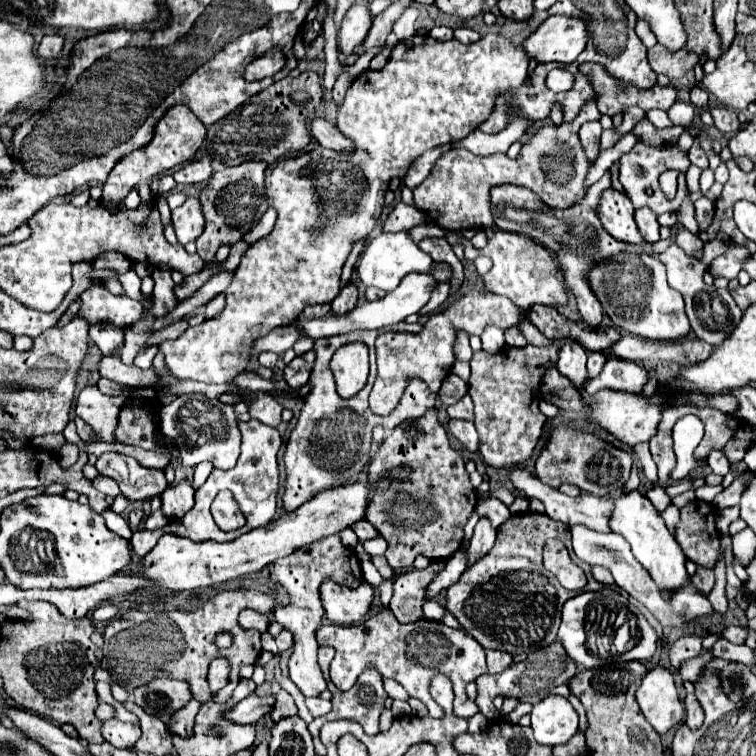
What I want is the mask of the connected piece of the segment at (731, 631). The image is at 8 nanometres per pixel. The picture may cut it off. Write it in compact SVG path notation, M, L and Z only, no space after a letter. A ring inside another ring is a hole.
M728 626L723 629L721 632L722 636L724 636L731 643L742 645L745 643L747 638L747 632L744 628L740 626Z

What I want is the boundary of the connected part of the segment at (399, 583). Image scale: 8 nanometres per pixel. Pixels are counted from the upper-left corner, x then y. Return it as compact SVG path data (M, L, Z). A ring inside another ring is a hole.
M435 560L425 570L409 570L395 576L393 582L393 598L391 598L391 612L403 624L423 620L423 600L425 588L433 580L433 576L443 570L445 562Z

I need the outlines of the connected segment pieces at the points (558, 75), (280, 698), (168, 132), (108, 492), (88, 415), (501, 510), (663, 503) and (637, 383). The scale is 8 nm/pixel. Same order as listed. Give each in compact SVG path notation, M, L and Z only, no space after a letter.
M555 68L546 79L547 86L554 92L565 92L572 88L575 77L564 68Z
M281 690L275 698L277 698L277 702L275 702L275 708L271 712L271 720L273 722L279 722L281 718L289 718L289 716L297 714L297 706L295 706L291 694L287 694L285 690Z
M173 106L159 120L153 140L147 146L143 146L143 148L131 152L129 156L125 156L123 160L119 160L119 164L115 164L115 168L111 170L111 174L103 186L101 202L107 202L107 200L123 202L125 196L135 188L135 184L151 180L157 174L161 174L173 166L189 162L195 156L195 152L199 150L201 142L205 140L205 134L207 134L207 128L201 124L201 120L187 106Z
M97 476L97 478L93 480L93 486L95 486L99 492L103 492L105 496L111 496L111 498L117 498L117 496L119 496L119 486L117 486L117 482L111 480L111 478Z
M87 386L79 392L75 413L91 426L95 440L115 442L115 422L119 418L119 408L109 396L101 394L97 386Z
M483 498L477 504L477 514L485 516L491 522L491 526L499 528L507 520L507 514L511 514L511 512L501 500L497 500L497 498Z
M655 486L655 488L651 488L647 494L645 494L649 500L651 500L651 504L659 510L659 512L663 512L669 504L671 504L671 500L669 500L669 496L665 494L665 490L661 488L661 486Z
M609 356L603 372L585 384L585 390L595 394L601 388L623 390L623 392L639 392L647 384L645 368L637 366L635 362L627 362L615 356Z

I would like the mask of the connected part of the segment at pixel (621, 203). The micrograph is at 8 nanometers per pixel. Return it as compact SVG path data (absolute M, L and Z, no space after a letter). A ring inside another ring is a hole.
M613 188L603 190L599 204L595 206L599 220L603 228L619 242L627 242L633 246L647 246L637 230L637 224L633 220L635 208L629 198L625 198L623 192L617 192Z

